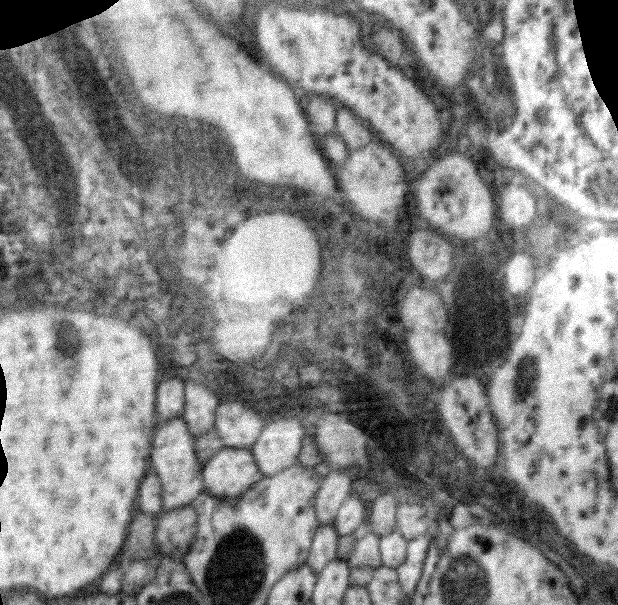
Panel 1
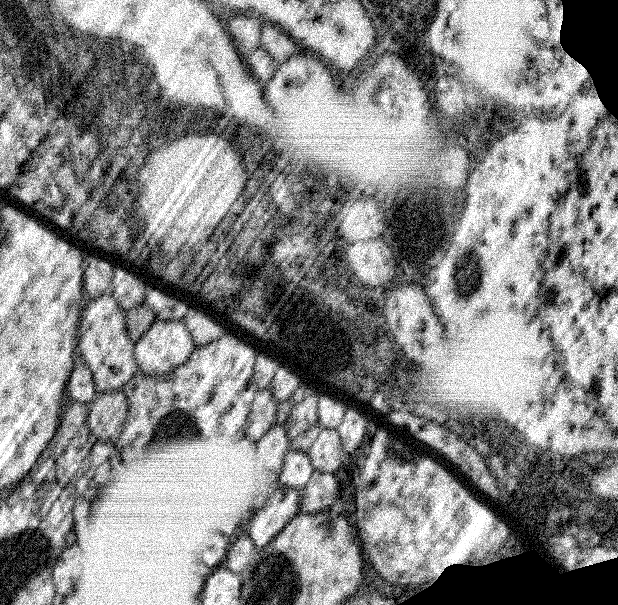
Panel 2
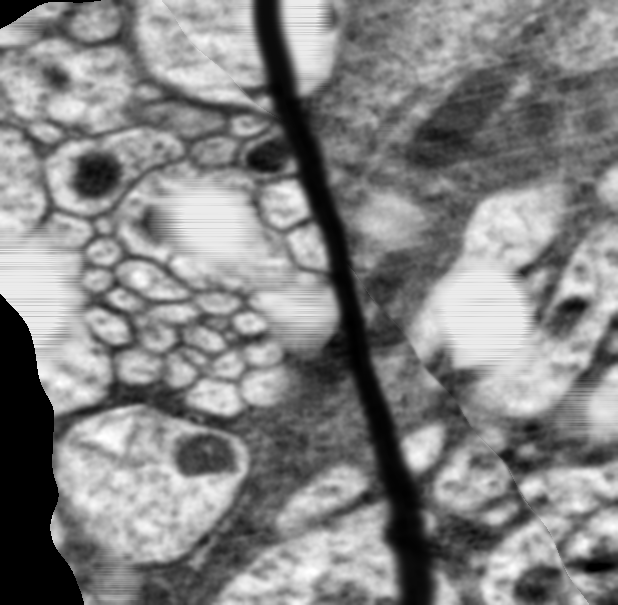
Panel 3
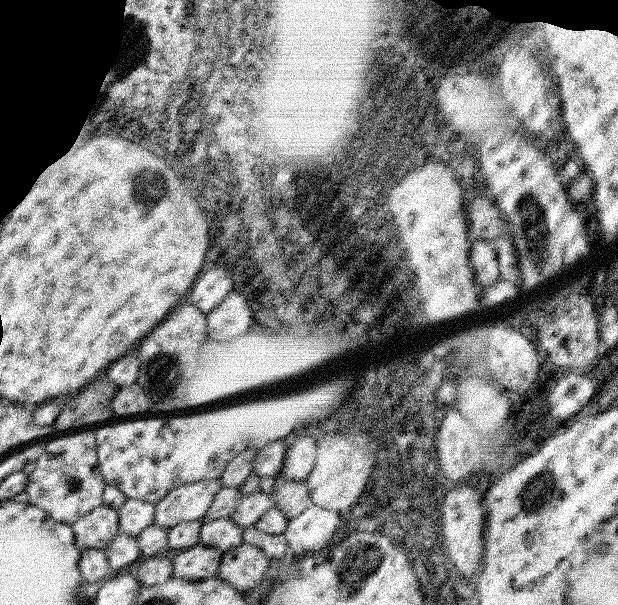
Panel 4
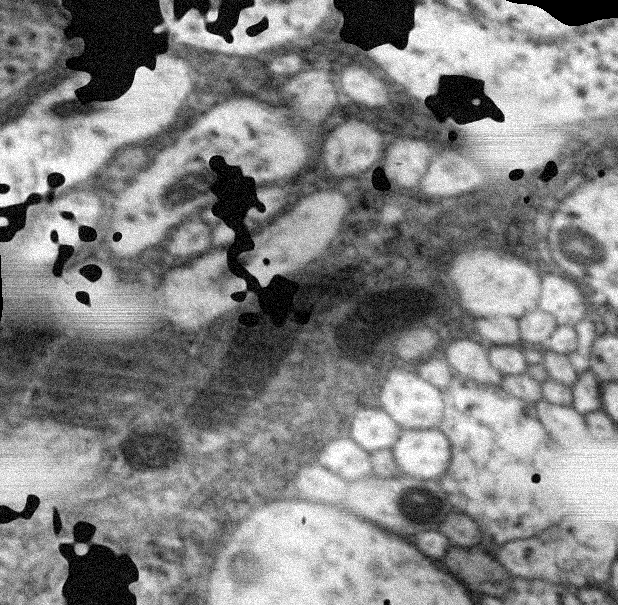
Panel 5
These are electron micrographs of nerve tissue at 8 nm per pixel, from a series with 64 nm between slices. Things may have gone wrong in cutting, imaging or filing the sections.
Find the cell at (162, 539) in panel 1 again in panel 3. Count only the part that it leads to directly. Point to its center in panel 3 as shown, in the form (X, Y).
(215, 150)

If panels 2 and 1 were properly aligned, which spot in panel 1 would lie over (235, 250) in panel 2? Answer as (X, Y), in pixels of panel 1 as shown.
(303, 331)

